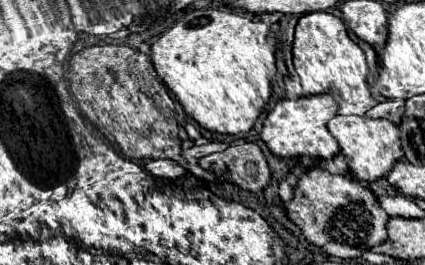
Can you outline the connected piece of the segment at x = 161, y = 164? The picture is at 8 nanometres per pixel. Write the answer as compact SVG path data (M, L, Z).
M154 159L146 163L146 169L154 175L154 177L162 177L162 179L178 179L186 173L186 169L172 161L172 159Z

